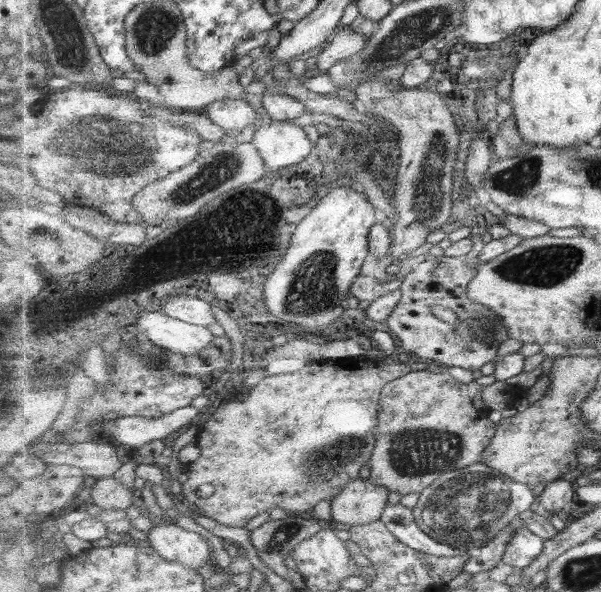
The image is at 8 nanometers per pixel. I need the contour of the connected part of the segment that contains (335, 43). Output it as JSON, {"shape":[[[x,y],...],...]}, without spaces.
{"shape":[[[348,25],[343,28],[336,28],[336,32],[330,40],[326,48],[322,49],[316,57],[315,64],[318,75],[326,74],[336,63],[364,51],[368,47],[370,37],[354,33],[352,27]]]}

